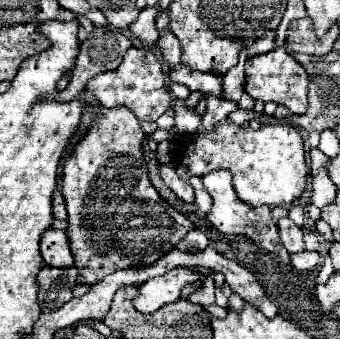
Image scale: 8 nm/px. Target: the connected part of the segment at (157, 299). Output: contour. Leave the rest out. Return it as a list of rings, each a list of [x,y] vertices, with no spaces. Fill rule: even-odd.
[[[177,267],[167,271],[165,275],[153,277],[147,283],[139,285],[139,295],[133,299],[133,305],[139,313],[153,313],[159,307],[173,303],[183,297],[183,289],[191,287],[199,281],[199,273]]]

